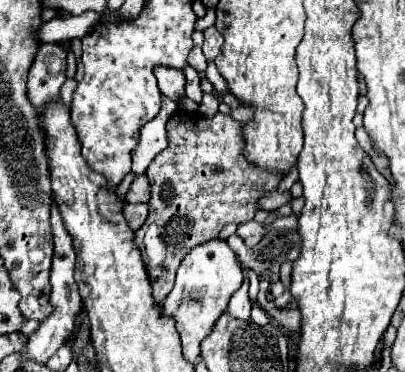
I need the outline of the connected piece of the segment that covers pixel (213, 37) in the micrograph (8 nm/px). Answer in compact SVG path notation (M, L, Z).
M215 26L207 28L203 34L205 34L205 42L203 42L203 46L201 46L201 48L203 48L203 54L205 54L207 60L215 60L217 54L219 54L219 50L221 50L223 36L217 32Z

